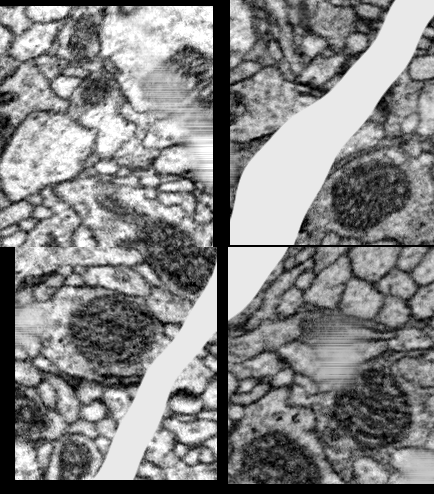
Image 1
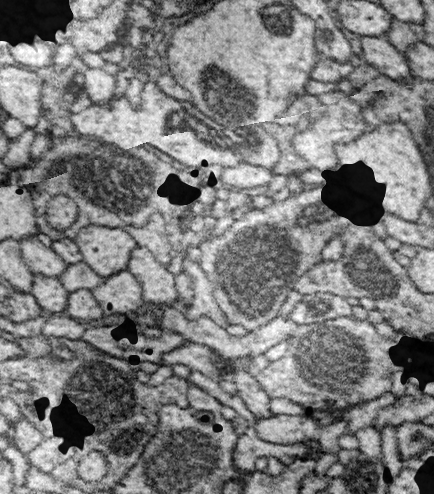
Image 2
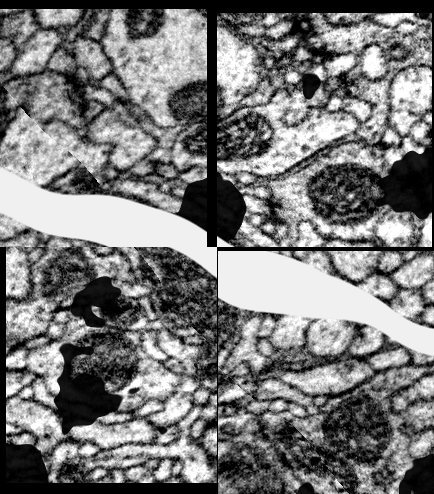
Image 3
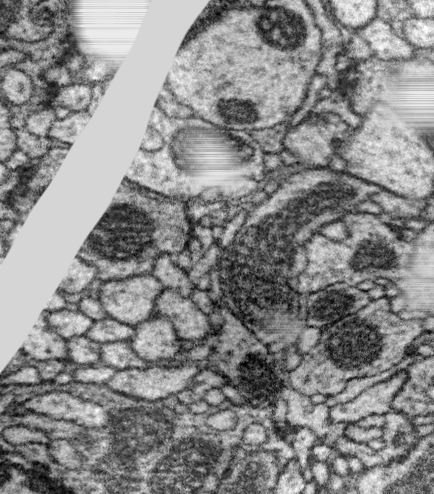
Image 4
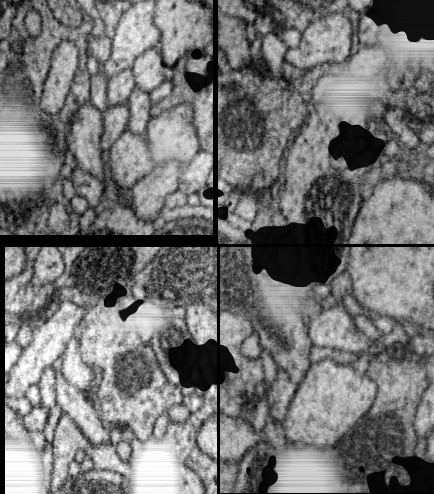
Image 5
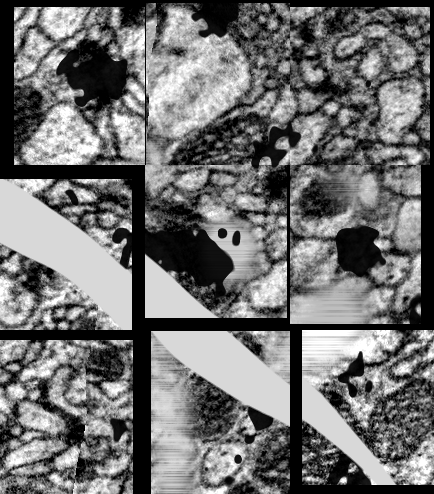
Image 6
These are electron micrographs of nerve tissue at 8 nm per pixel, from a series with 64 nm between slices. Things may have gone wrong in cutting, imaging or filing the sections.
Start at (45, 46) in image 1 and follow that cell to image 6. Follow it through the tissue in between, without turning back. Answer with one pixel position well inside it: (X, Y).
(25, 63)

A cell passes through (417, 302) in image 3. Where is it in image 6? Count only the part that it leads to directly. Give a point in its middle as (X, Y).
(377, 302)

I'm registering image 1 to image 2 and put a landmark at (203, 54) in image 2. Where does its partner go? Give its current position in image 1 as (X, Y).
(197, 40)

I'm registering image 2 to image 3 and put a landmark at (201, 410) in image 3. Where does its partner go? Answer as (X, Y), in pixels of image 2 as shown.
(235, 410)

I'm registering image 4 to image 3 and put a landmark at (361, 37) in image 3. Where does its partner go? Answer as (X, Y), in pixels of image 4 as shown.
(25, 56)

